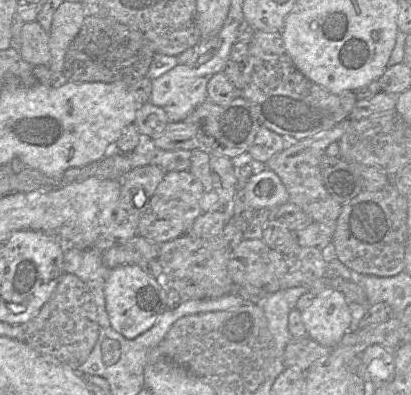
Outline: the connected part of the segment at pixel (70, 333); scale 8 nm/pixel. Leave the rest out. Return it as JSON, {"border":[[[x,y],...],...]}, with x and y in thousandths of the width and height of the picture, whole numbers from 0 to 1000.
{"border":[[[156,691],[119,759],[58,825],[58,863],[88,891],[119,899],[178,937],[212,909],[241,848],[236,782],[212,722],[187,699]]]}

